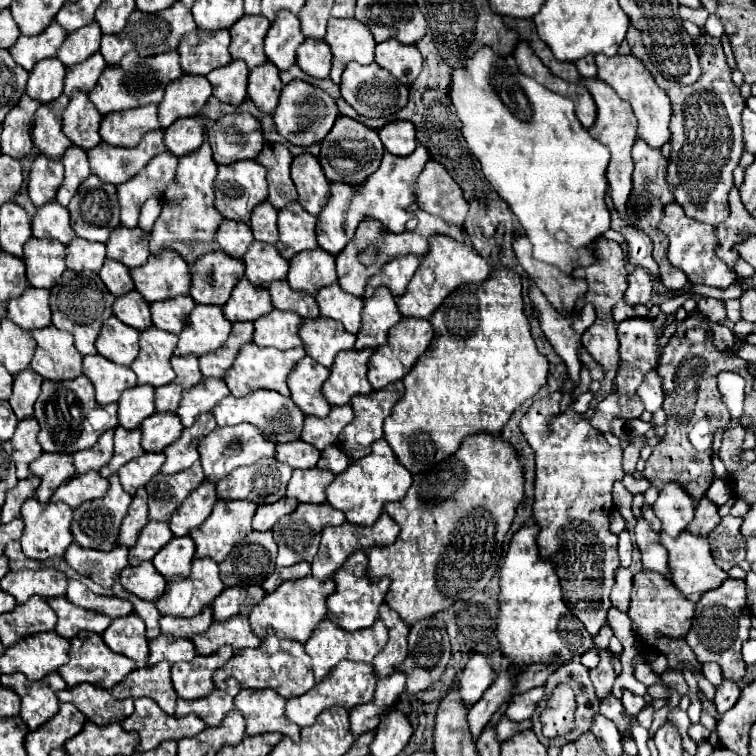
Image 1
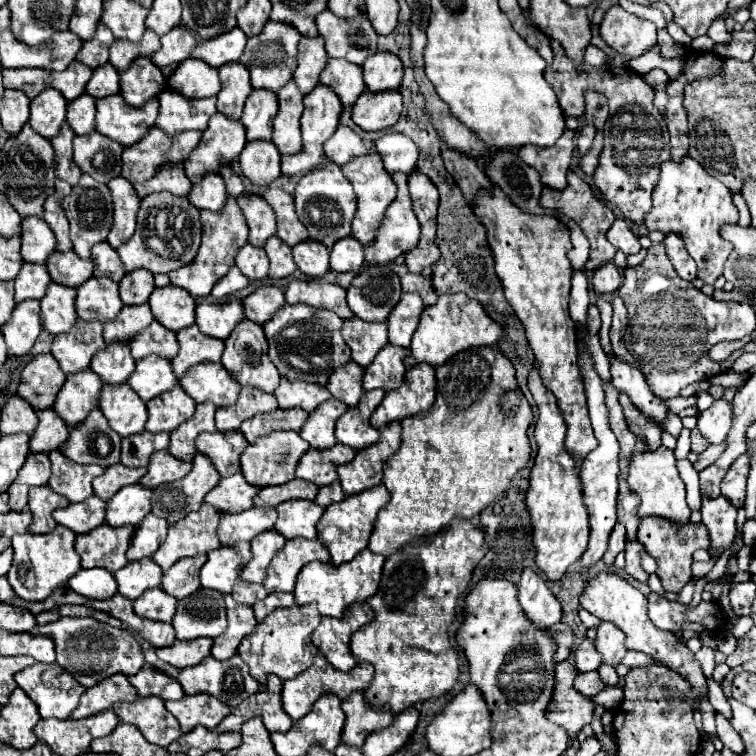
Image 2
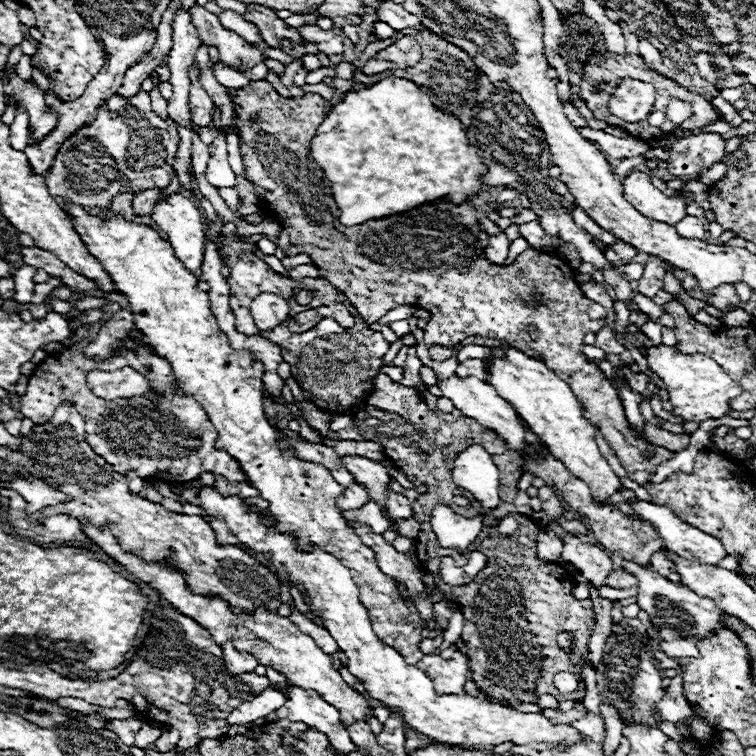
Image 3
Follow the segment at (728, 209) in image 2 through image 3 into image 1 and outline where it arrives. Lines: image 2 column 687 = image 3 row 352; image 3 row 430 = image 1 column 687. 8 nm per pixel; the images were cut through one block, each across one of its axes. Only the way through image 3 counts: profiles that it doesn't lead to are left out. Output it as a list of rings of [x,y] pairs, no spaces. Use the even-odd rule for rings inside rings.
[[[670,202],[666,208],[664,208],[664,218],[658,226],[670,240],[670,248],[668,248],[668,260],[680,268],[692,286],[712,286],[712,288],[720,288],[720,290],[726,290],[734,280],[736,280],[736,274],[714,254],[714,248],[716,248],[716,232],[710,224],[704,224],[704,222],[698,222],[698,220],[692,220],[684,214],[684,210],[680,206],[676,206],[674,202]]]

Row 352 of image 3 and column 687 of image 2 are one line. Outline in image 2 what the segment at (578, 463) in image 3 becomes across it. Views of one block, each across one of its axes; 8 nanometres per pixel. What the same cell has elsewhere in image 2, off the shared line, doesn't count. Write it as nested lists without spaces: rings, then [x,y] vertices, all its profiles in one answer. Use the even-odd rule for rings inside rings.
[[[638,440],[636,452],[630,460],[626,480],[628,480],[630,490],[636,492],[642,500],[638,506],[640,516],[660,516],[660,518],[666,518],[668,522],[672,522],[676,526],[684,526],[690,522],[692,512],[686,504],[686,488],[684,488],[684,482],[678,474],[676,458],[674,458],[672,450],[660,446],[656,452],[644,452],[644,440]]]

